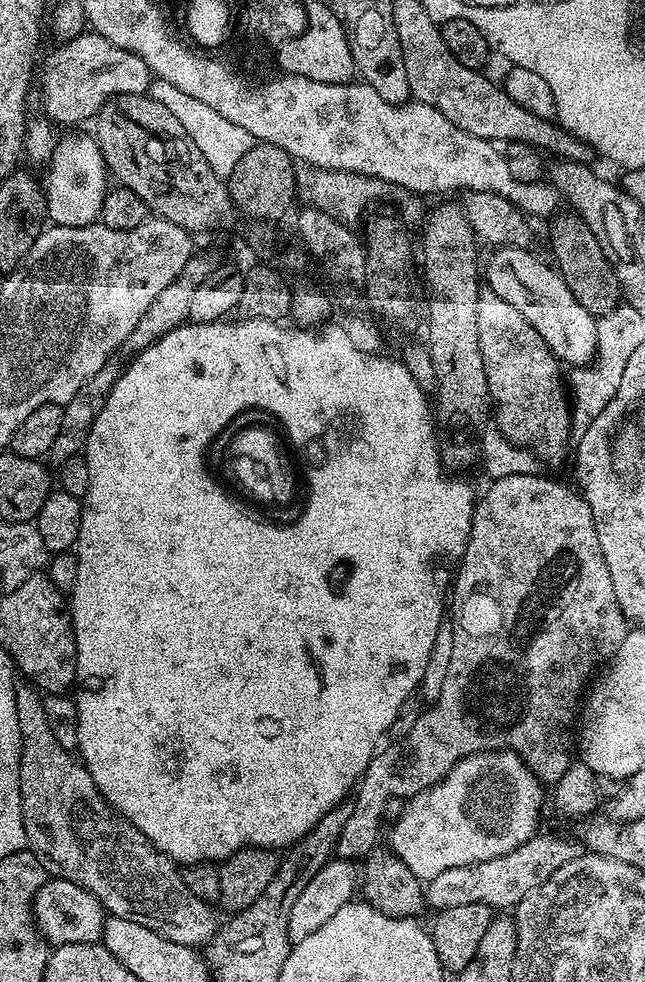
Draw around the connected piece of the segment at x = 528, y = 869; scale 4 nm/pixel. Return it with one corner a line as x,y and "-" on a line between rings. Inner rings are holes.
531,836
518,850
510,850
510,854
502,854
498,858
490,858
486,862
478,862
474,866
454,866
454,870
442,870
435,878
427,881
426,904
429,909
441,912
450,910
450,906
470,906
486,904
493,910
511,909
530,890
538,890
554,870
566,866
576,856
581,855
582,848
564,836

